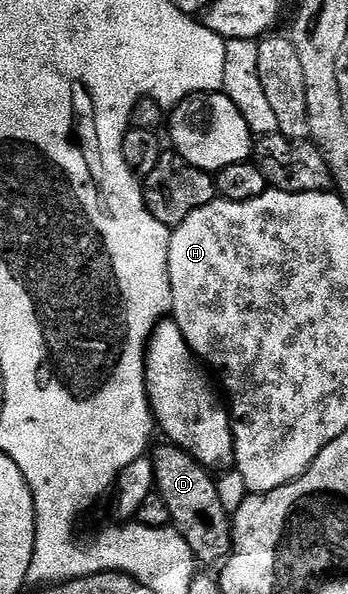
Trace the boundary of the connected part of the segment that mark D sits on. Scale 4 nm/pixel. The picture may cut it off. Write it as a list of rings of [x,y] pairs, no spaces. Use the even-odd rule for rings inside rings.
[[[162,444],[150,451],[149,457],[155,473],[155,490],[169,507],[171,526],[189,544],[200,563],[222,563],[231,553],[231,519],[229,506],[219,495],[219,486],[214,482],[212,471],[202,466],[196,458],[186,454],[179,446]]]

